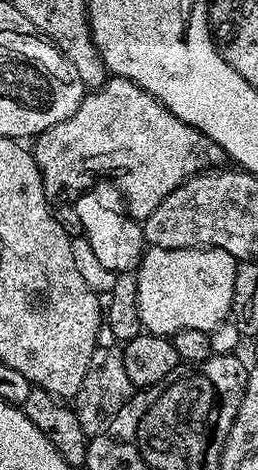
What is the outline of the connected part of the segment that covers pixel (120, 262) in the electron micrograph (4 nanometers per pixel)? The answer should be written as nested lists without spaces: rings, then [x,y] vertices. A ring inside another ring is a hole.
[[[95,187],[77,197],[74,204],[74,216],[78,219],[81,235],[92,245],[92,251],[97,255],[103,266],[113,272],[128,272],[137,265],[144,251],[142,224],[131,218],[124,207],[124,201],[113,187]]]

